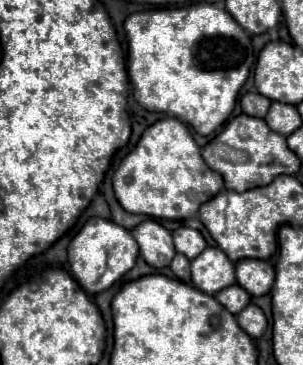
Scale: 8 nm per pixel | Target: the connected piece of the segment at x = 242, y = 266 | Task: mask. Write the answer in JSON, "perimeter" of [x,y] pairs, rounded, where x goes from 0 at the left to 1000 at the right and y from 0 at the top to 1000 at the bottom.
{"perimeter":[[[842,707],[789,712],[776,723],[776,751],[782,751],[782,778],[795,778],[795,789],[809,789],[828,811],[881,805],[908,767],[908,740],[894,718]]]}

